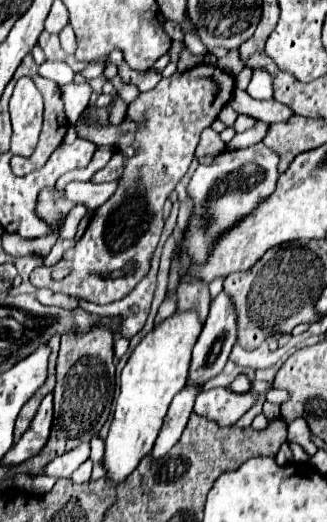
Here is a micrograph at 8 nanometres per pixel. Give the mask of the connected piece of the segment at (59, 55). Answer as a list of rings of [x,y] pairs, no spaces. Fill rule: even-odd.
[[[42,32],[40,34],[40,46],[46,54],[46,60],[62,60],[62,62],[68,62],[74,70],[82,70],[84,68],[84,62],[76,62],[72,56],[68,56],[62,46],[60,46],[60,40],[56,34],[48,34],[48,32]]]

